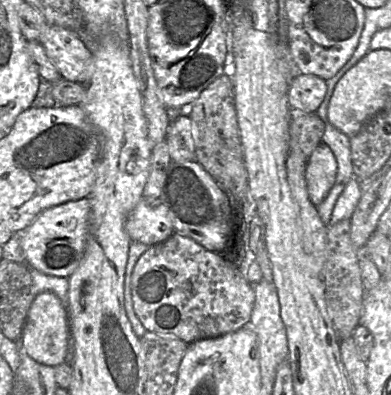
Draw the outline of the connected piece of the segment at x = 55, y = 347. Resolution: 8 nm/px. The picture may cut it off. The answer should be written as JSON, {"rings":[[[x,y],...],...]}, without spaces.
{"rings":[[[52,292],[37,294],[28,311],[20,344],[36,362],[56,367],[66,362],[67,346],[70,336],[68,311],[61,300]]]}

